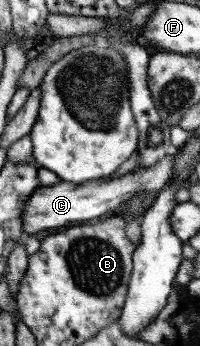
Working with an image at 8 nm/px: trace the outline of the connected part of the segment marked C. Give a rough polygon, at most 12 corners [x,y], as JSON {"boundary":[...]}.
{"boundary":[[173,149],[115,179],[37,187],[24,204],[31,235],[112,215],[173,180]]}

